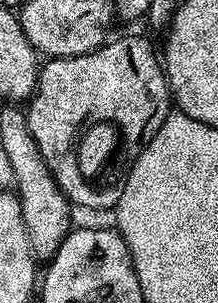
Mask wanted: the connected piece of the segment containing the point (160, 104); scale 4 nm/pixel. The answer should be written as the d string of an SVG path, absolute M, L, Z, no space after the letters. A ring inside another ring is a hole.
M120 36L117 40L111 40L81 56L49 59L45 63L48 65L40 68L36 90L26 108L28 125L34 134L34 142L38 142L38 150L42 150L42 158L46 158L46 166L50 166L58 186L69 201L76 206L81 204L84 208L115 209L122 198L124 179L128 177L128 169L132 166L131 155L104 156L100 149L104 144L104 124L113 124L125 150L135 154L147 146L150 138L154 138L162 122L170 115L168 78L164 75L157 45L155 48L144 36Z

